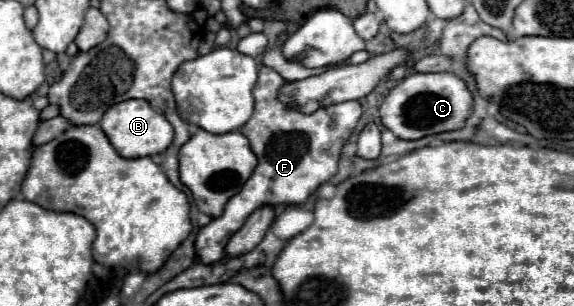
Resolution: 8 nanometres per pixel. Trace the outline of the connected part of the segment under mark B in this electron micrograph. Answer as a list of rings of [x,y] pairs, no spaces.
[[[124,100],[120,104],[110,106],[100,120],[100,128],[108,136],[116,152],[124,158],[142,158],[160,154],[170,146],[174,136],[170,122],[158,110],[154,110],[146,100]]]

